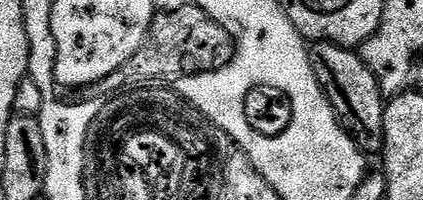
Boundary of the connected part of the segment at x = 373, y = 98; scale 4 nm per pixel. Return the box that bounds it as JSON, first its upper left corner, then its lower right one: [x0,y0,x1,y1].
[309,41,386,155]

